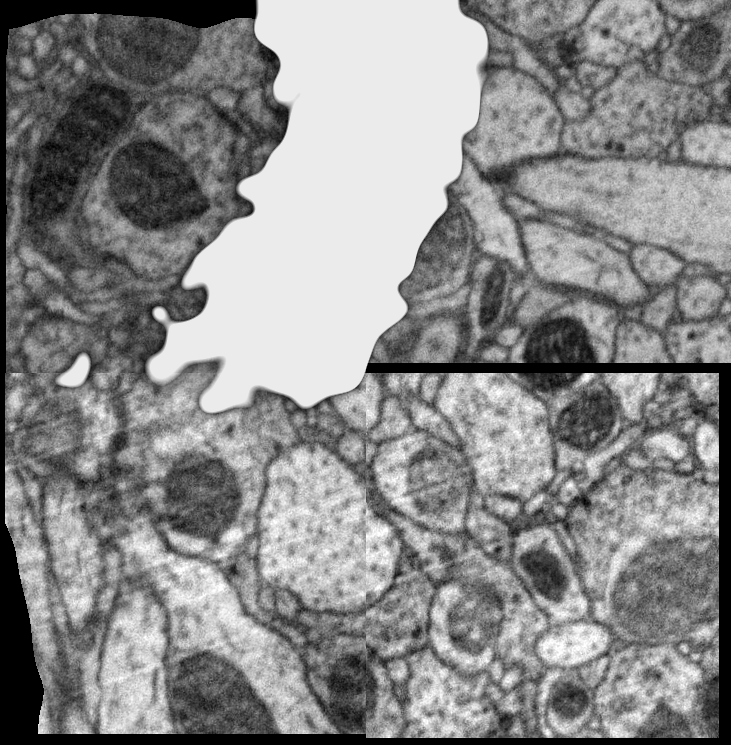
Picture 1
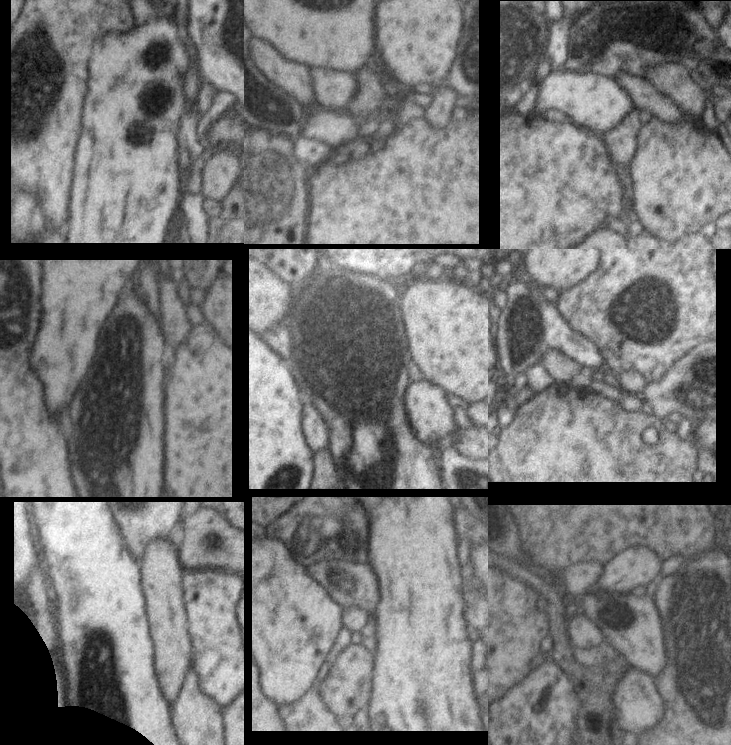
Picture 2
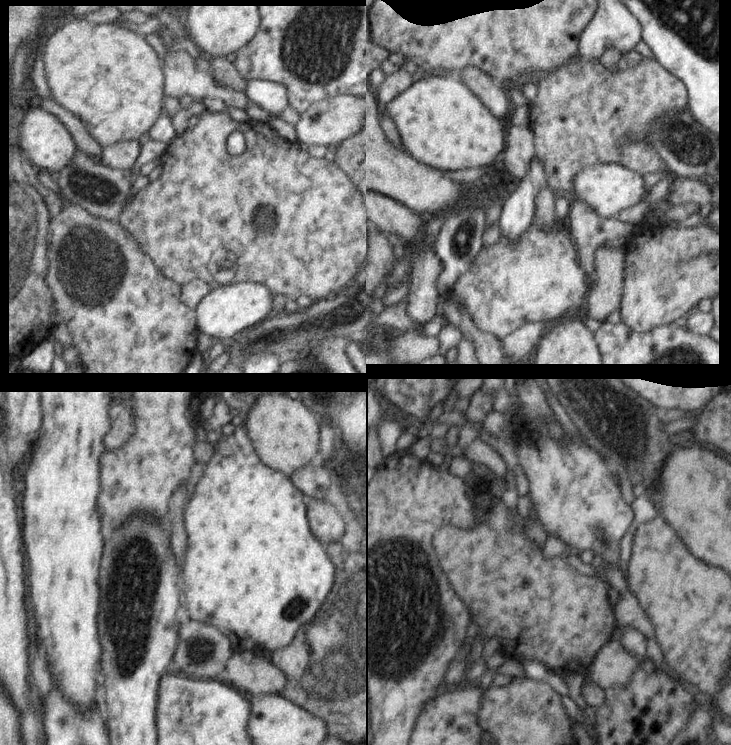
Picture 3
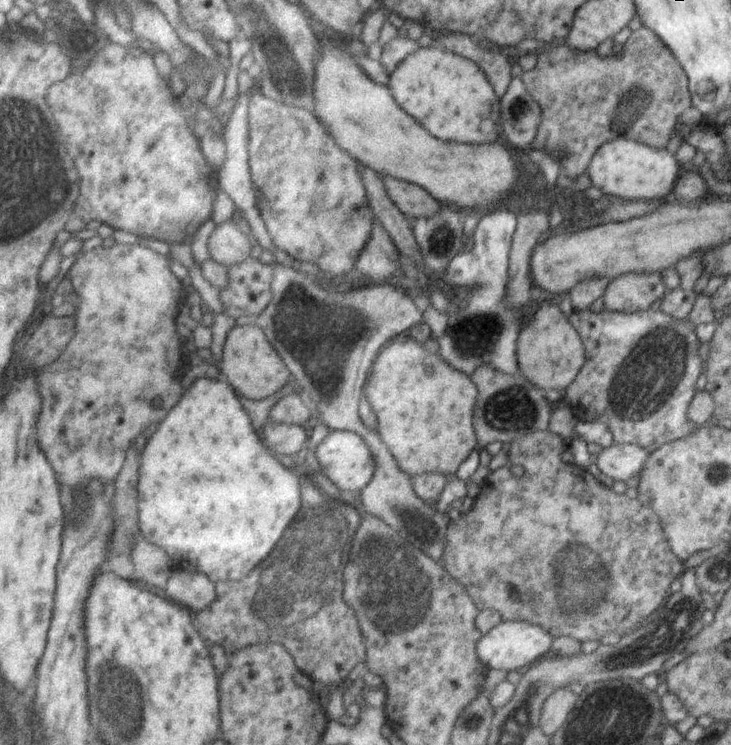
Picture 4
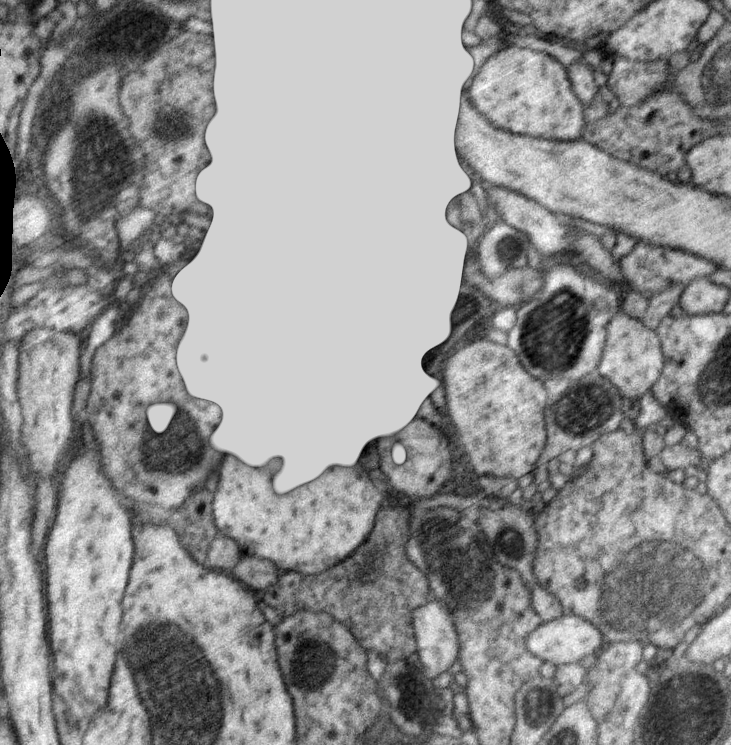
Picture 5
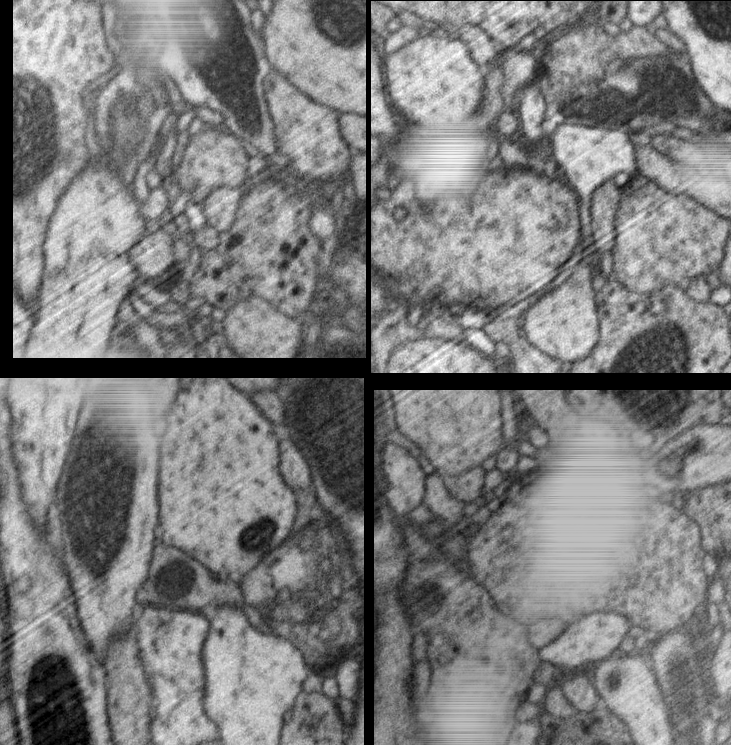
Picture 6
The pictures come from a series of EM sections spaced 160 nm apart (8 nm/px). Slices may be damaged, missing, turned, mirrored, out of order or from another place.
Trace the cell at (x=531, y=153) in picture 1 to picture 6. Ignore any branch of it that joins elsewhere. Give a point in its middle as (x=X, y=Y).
(x=434, y=82)

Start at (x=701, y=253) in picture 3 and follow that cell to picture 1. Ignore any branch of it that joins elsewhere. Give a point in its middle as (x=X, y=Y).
(x=697, y=299)

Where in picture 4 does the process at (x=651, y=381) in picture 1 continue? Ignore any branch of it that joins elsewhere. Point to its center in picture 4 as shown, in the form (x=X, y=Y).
(x=550, y=353)

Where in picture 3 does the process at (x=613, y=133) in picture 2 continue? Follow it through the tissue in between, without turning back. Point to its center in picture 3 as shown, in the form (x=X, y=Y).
(x=604, y=300)

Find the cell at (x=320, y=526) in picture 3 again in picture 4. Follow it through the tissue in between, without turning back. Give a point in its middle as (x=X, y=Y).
(x=284, y=440)

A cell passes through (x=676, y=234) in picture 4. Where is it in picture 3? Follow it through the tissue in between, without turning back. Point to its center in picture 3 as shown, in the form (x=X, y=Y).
(x=513, y=284)

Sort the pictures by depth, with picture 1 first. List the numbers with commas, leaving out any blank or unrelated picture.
1, 5, 4, 3, 6, 2

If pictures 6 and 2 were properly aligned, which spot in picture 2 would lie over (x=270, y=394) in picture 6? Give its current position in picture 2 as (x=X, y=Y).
(x=300, y=341)

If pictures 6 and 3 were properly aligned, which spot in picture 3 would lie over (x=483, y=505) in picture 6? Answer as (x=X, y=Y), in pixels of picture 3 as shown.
(x=140, y=170)

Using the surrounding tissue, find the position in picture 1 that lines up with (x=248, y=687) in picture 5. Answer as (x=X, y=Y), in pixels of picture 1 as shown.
(x=300, y=726)

